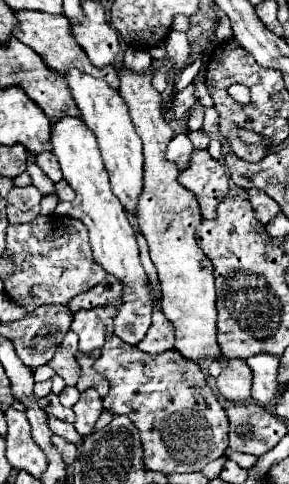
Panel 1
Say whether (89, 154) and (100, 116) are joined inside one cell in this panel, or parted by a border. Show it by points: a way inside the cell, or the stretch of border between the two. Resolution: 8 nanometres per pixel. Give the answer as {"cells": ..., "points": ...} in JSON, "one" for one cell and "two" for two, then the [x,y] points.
{"cells":"two","points":[[80,117],[82,117],[85,124],[97,137],[102,161],[109,175],[111,190],[113,190],[115,196],[119,197],[126,211]]}

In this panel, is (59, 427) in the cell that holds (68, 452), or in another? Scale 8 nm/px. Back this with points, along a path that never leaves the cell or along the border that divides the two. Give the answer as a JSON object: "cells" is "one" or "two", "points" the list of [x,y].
{"cells":"two","points":[[52,434],[62,436],[65,440],[68,440],[69,442],[72,442],[73,444],[76,444],[78,446]]}

